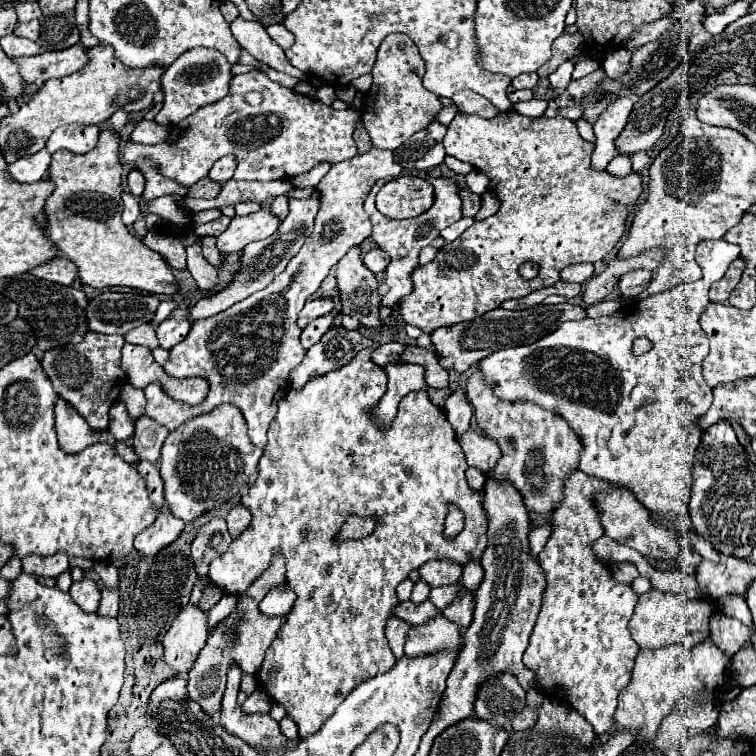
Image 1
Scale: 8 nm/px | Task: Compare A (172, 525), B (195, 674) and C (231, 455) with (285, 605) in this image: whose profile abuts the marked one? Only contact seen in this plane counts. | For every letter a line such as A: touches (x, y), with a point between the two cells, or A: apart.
A: apart
B: touches (263, 597)
C: apart

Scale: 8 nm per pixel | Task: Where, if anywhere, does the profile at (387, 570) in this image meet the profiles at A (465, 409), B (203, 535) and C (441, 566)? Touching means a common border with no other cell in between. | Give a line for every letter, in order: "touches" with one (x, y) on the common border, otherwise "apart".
A: touches (450, 423)
B: touches (218, 556)
C: touches (440, 559)

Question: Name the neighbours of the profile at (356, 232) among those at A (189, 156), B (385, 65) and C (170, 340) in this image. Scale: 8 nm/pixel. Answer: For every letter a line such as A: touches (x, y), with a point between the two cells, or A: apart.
A: touches (344, 159)
B: touches (383, 149)
C: touches (183, 339)

